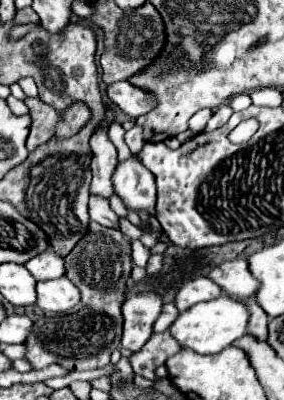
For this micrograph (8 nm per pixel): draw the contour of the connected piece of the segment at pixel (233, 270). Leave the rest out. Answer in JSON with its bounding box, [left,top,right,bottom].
[208,259,260,297]

